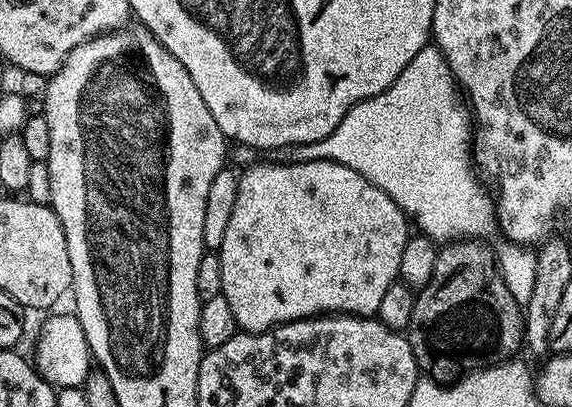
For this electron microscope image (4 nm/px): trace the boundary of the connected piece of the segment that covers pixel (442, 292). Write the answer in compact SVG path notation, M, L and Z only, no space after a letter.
M452 245L436 256L430 281L419 288L412 305L412 316L406 328L406 338L416 358L416 366L427 378L441 385L451 385L464 378L515 360L525 346L522 303L512 296L506 280L496 268L496 259L480 245Z

